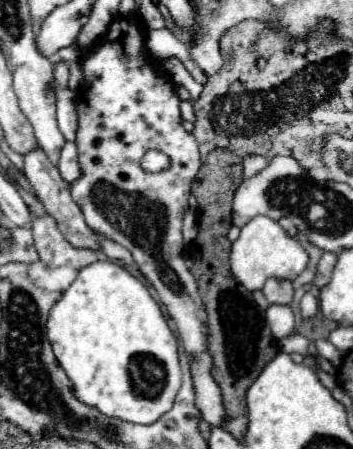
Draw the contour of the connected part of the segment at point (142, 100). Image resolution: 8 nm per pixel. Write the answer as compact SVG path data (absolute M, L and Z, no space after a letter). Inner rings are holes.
M116 16L104 40L94 48L96 52L92 50L82 58L84 86L76 96L76 144L82 174L70 186L72 198L82 208L86 224L128 248L144 278L156 288L184 342L194 378L196 408L206 422L222 426L222 396L210 376L212 358L206 350L206 310L196 280L182 258L182 220L188 212L190 186L200 170L198 142L180 124L180 100L174 84L144 60L144 28L136 18ZM152 148L170 158L170 168L154 174L142 170L142 158Z

